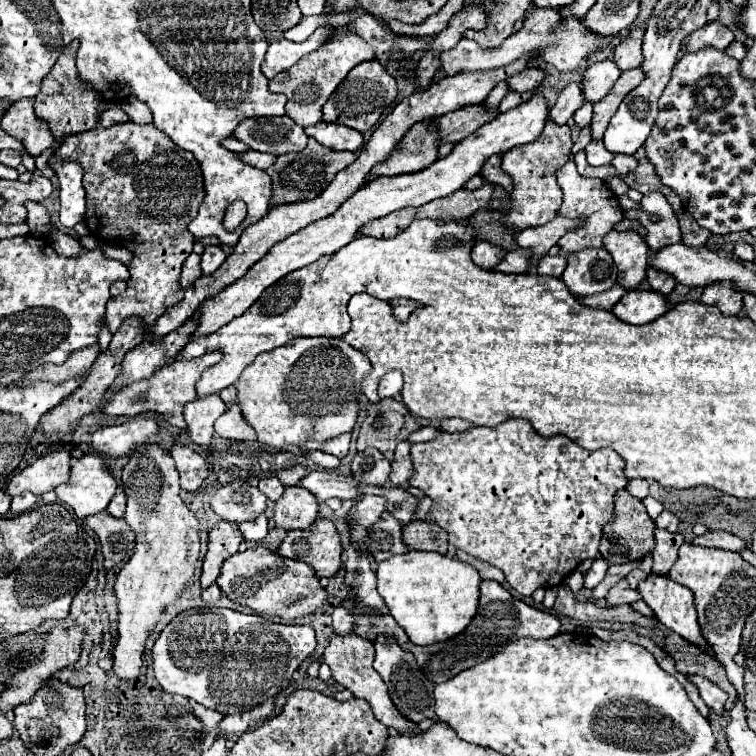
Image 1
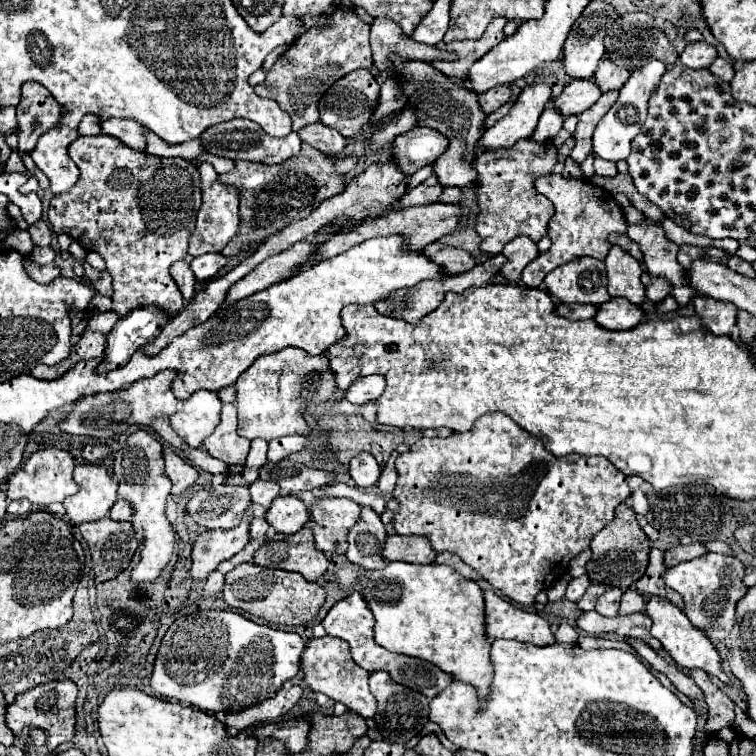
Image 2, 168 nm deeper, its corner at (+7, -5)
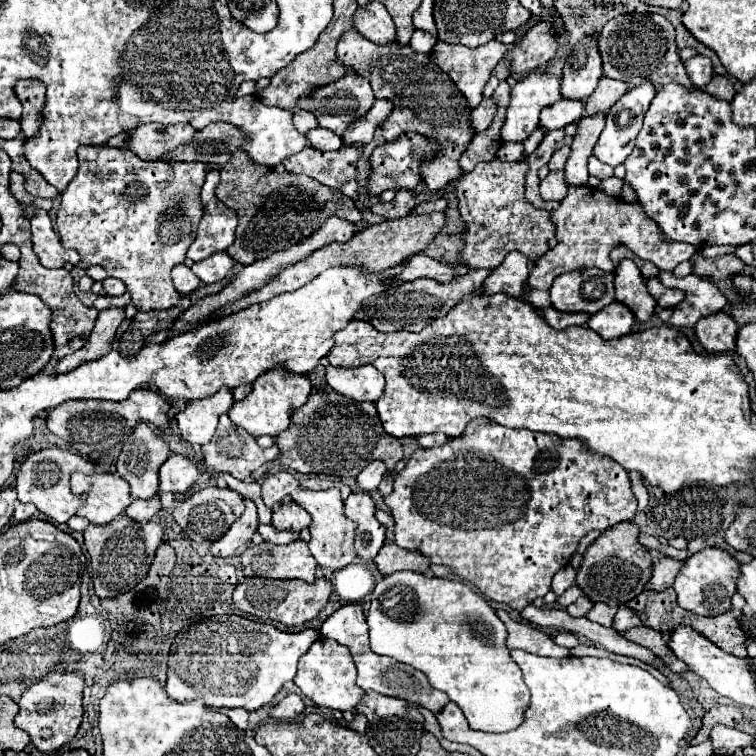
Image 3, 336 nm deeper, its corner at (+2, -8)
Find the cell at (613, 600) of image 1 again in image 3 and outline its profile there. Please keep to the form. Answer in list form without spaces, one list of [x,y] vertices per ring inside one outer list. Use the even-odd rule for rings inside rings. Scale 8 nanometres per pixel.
[[[595,604],[589,612],[587,612],[587,618],[601,624],[601,626],[611,626],[613,624],[613,616],[619,608],[615,606],[609,606],[609,604]]]

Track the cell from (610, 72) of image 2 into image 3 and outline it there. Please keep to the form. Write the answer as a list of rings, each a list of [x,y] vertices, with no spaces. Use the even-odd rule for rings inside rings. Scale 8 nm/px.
[[[603,76],[599,80],[599,86],[595,88],[595,92],[587,98],[587,116],[589,114],[597,114],[597,112],[609,112],[609,108],[629,90],[629,86],[623,80],[611,80],[607,76]]]

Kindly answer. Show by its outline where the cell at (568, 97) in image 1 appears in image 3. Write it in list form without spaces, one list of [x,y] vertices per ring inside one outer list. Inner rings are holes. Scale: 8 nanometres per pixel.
[[[537,128],[525,142],[523,142],[523,146],[525,146],[525,154],[531,154],[539,144],[541,144],[541,140],[543,140],[543,136],[547,134],[547,130],[543,130],[543,128]]]

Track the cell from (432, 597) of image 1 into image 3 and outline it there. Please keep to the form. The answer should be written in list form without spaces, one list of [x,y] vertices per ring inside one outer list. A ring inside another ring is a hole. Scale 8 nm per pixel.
[[[407,570],[383,576],[371,592],[367,624],[371,634],[371,650],[425,672],[433,688],[445,692],[453,702],[459,704],[473,730],[509,732],[523,722],[529,692],[523,682],[521,668],[511,660],[505,646],[507,628],[497,618],[491,604],[465,582]]]

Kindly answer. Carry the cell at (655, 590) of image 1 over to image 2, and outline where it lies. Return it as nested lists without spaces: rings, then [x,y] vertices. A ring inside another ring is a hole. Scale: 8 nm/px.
[[[652,597],[650,601],[646,601],[646,615],[654,621],[652,635],[662,643],[662,649],[676,661],[678,667],[684,667],[684,669],[702,669],[708,675],[716,675],[720,681],[724,681],[726,685],[730,685],[730,677],[722,669],[722,659],[720,659],[720,653],[714,647],[714,643],[706,637],[704,631],[698,631],[690,623],[690,619],[682,611],[678,611],[676,605],[670,605],[668,601]]]

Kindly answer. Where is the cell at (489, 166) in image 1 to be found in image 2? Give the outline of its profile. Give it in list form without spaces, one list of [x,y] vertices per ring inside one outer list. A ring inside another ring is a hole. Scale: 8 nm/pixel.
[[[394,53],[388,55],[390,63],[394,65],[390,71],[378,71],[376,67],[370,69],[374,77],[392,77],[398,81],[400,91],[406,95],[408,103],[406,109],[414,109],[418,125],[436,129],[448,139],[448,149],[436,159],[434,175],[442,187],[466,187],[476,181],[476,169],[472,167],[474,161],[474,147],[484,133],[484,119],[486,113],[480,111],[476,93],[468,91],[466,87],[458,87],[456,81],[434,69],[426,61],[410,61],[406,57],[398,57]]]

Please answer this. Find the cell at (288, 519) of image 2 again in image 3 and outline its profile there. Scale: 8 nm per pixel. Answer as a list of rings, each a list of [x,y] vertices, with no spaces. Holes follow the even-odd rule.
[[[291,502],[291,504],[283,504],[273,512],[273,520],[271,524],[277,530],[289,530],[289,532],[301,532],[303,528],[309,528],[311,524],[311,516],[305,508],[301,508],[299,504]]]

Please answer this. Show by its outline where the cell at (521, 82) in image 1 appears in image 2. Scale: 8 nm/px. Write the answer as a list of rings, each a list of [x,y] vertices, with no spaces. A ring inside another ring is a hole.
[[[498,85],[498,87],[494,87],[494,89],[486,91],[486,93],[478,93],[478,105],[486,115],[496,111],[508,99],[510,99],[510,89],[506,85]]]

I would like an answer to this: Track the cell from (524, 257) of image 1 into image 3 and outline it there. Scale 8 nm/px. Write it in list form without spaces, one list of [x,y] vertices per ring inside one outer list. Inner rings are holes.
[[[471,270],[465,276],[457,276],[455,280],[447,284],[439,284],[429,278],[419,278],[413,282],[401,282],[399,286],[379,294],[371,296],[367,302],[363,302],[363,308],[355,314],[355,318],[365,320],[373,324],[381,332],[395,332],[395,330],[409,330],[409,332],[421,332],[431,318],[445,316],[457,302],[461,302],[467,296],[475,296],[483,292],[483,280],[489,276],[489,270]]]

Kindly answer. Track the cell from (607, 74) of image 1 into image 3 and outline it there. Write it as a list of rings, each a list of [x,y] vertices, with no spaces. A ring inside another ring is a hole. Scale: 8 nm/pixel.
[[[561,98],[559,102],[543,108],[541,112],[541,126],[547,130],[557,130],[565,128],[567,124],[577,122],[585,114],[585,102],[583,100],[565,100]]]

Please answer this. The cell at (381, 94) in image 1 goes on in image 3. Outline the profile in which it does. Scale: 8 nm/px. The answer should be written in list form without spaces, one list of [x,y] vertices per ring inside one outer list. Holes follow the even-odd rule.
[[[347,74],[347,76],[323,86],[323,88],[315,90],[307,100],[299,102],[299,108],[305,108],[305,110],[313,112],[317,116],[319,126],[323,126],[327,130],[333,130],[337,136],[343,136],[343,132],[349,128],[349,124],[363,118],[371,110],[373,102],[375,102],[375,96],[373,96],[369,80],[363,78],[363,76]]]

